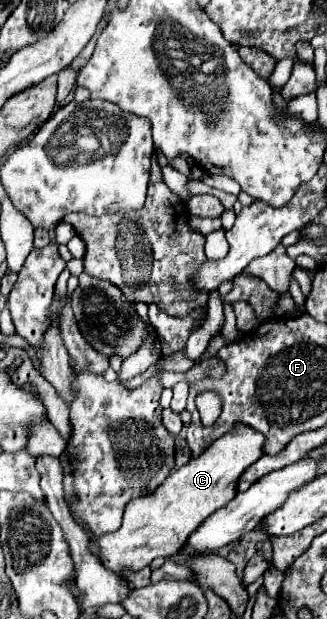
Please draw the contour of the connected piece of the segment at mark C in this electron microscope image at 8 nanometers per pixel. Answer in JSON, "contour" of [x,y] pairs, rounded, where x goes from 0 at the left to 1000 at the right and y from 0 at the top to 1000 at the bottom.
{"contour":[[[722,687],[703,700],[661,709],[636,729],[520,764],[471,796],[416,803],[385,816],[379,845],[355,861],[306,864],[275,874],[269,887],[306,910],[379,935],[379,919],[428,922],[477,900],[544,893],[581,861],[654,826],[685,819],[722,800],[722,777],[740,761],[801,738],[807,703]]]}

